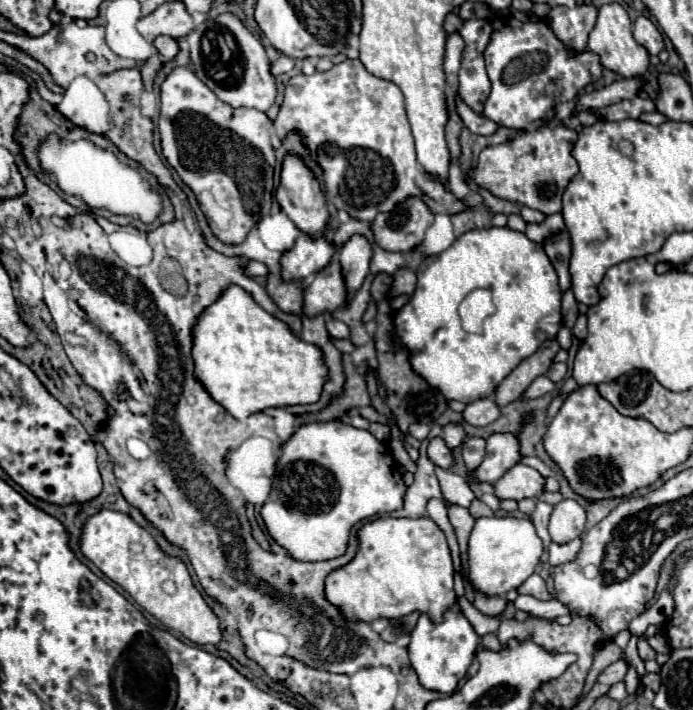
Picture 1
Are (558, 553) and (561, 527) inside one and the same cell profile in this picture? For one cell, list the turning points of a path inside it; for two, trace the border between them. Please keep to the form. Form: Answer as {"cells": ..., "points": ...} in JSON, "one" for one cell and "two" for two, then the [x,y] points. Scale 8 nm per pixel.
{"cells":"two","points":[[551,541],[557,543],[566,543],[581,537]]}

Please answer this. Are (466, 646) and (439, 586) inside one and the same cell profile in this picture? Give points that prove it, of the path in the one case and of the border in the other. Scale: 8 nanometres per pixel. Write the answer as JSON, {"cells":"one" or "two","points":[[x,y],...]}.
{"cells":"two","points":[[420,613],[427,614],[430,620],[433,620],[433,623],[439,624],[443,620],[444,614],[455,607]]}

